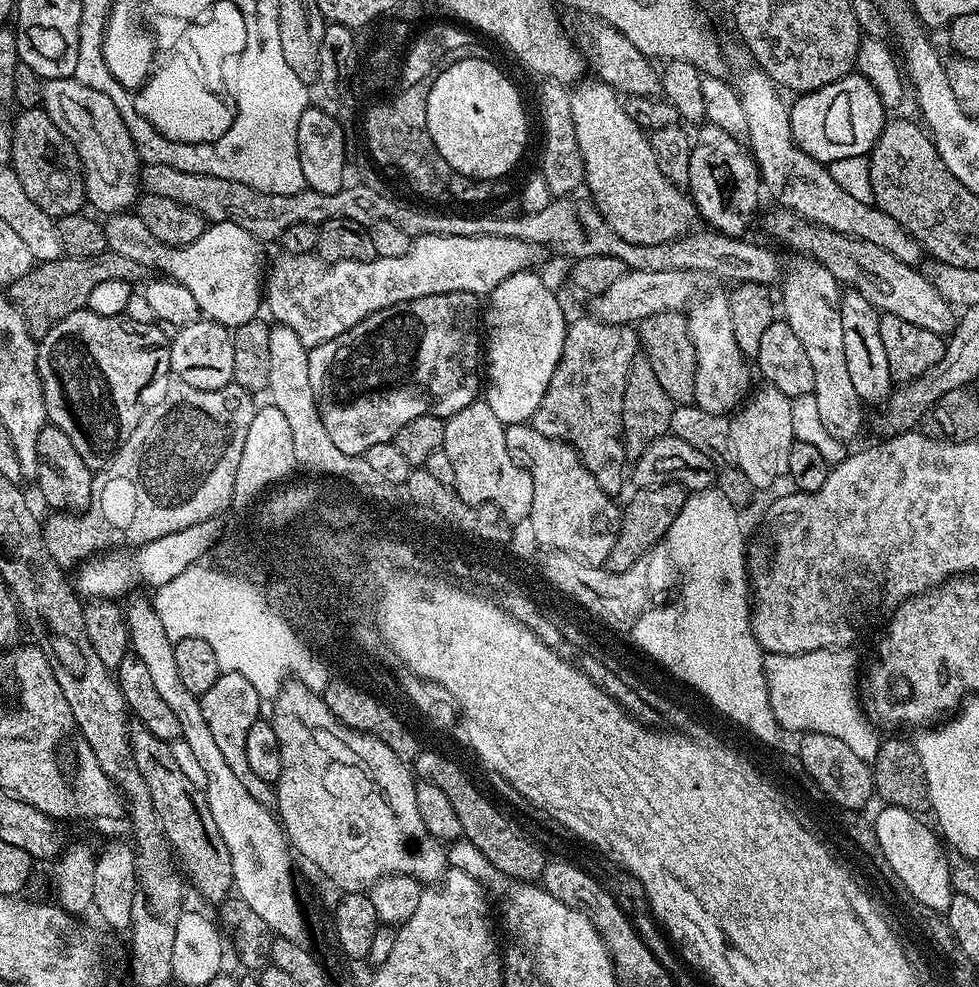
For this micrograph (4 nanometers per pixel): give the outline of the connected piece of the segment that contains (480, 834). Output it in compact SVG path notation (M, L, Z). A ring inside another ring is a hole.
M421 750L414 761L414 772L423 783L438 786L438 790L442 790L446 798L450 798L450 803L458 814L458 822L462 822L463 839L474 842L474 846L478 846L478 850L486 854L486 858L500 873L509 876L511 880L539 881L546 863L543 850L522 836L519 830L476 789L475 782L454 761L447 760L440 752Z

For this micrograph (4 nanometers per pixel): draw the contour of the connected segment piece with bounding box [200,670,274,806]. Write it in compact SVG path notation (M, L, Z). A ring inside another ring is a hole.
M243 671L225 672L217 678L214 686L210 686L210 690L206 690L200 697L200 705L202 718L206 718L206 726L210 726L210 734L214 737L214 743L217 744L222 758L226 758L230 770L234 770L238 782L246 786L246 790L258 803L265 806L271 805L274 800L273 785L262 782L262 778L258 778L258 774L250 770L250 761L246 759L246 734L250 734L250 726L254 726L254 722L262 716L260 712L262 701L258 690L254 690L254 686L246 682Z

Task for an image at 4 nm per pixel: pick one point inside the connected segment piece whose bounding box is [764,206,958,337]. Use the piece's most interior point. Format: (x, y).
(893, 286)

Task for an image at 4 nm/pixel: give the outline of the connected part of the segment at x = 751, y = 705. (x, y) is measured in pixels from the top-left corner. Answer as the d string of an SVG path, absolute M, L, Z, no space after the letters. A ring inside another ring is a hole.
M720 488L689 495L666 537L668 553L682 570L678 603L644 617L636 636L648 652L708 693L729 716L747 723L764 740L772 740L775 718L763 673L765 651L752 633L750 572L744 569L744 528L739 515Z

